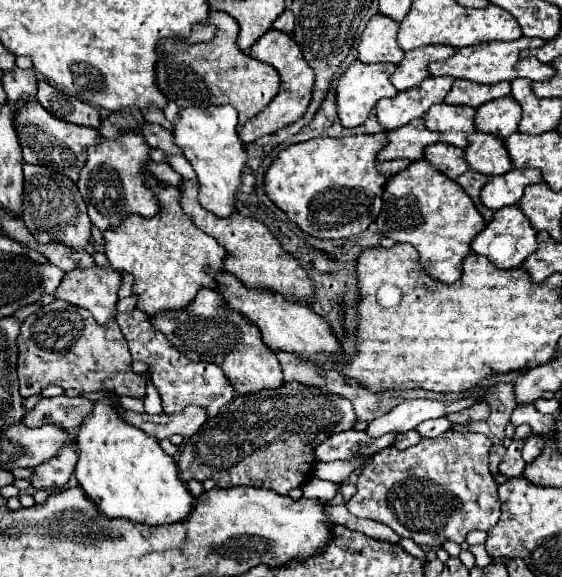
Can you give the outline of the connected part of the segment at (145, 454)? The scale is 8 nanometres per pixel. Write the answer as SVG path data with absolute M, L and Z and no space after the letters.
M113 398L95 402L93 414L79 428L79 462L75 468L79 486L107 518L127 518L149 526L185 520L193 510L195 498L179 478L175 460L161 450L155 438L123 422L115 414L115 404Z

